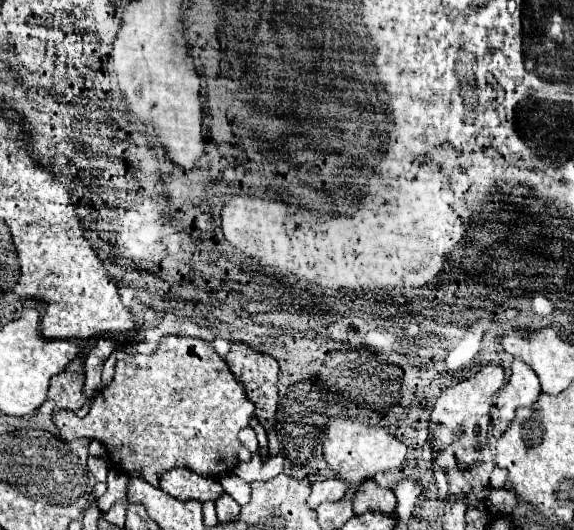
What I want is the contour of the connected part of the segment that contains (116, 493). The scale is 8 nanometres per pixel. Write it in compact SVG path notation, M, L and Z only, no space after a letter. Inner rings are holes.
M112 469L110 473L108 473L108 489L106 489L106 493L102 495L102 497L98 497L98 507L100 507L100 511L102 513L106 513L114 503L118 503L118 501L124 501L126 499L126 495L128 495L128 475L126 473L120 473L120 471L116 471L116 469Z

